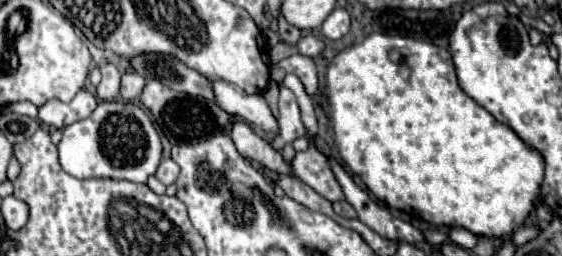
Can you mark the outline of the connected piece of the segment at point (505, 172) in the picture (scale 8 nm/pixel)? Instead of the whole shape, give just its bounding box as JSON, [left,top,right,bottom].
[325,32,543,236]

